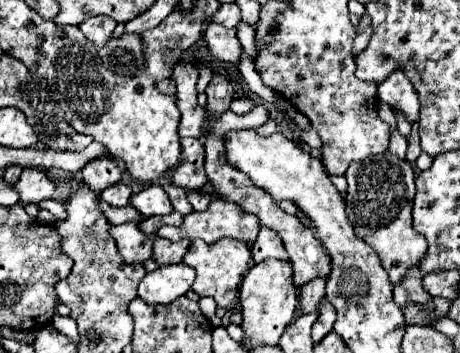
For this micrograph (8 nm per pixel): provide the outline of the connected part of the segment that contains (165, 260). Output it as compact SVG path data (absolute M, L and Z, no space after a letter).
M155 238L153 242L153 258L159 266L163 264L177 264L183 260L187 248L189 248L191 240L189 238L181 238L177 242L165 240L165 238Z

